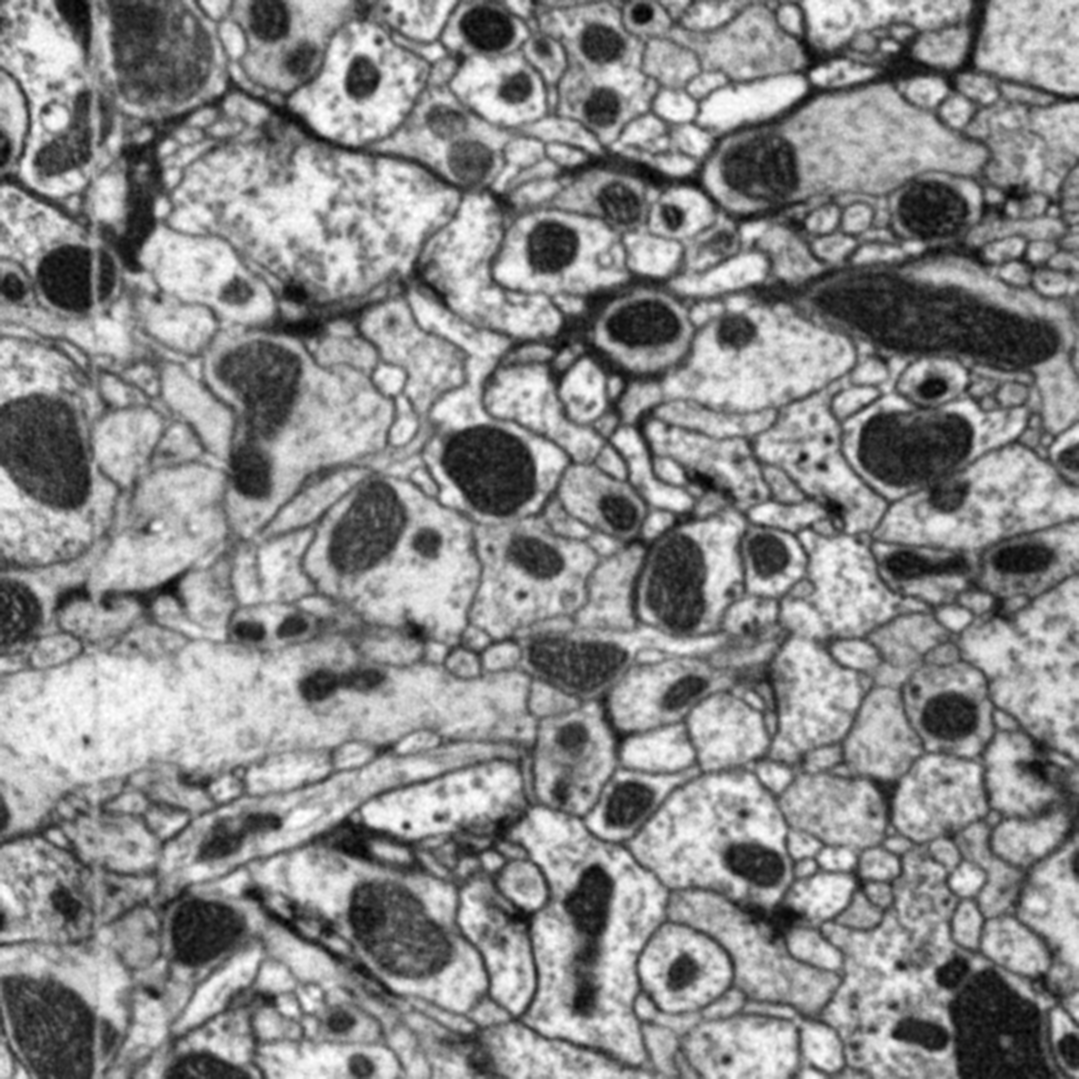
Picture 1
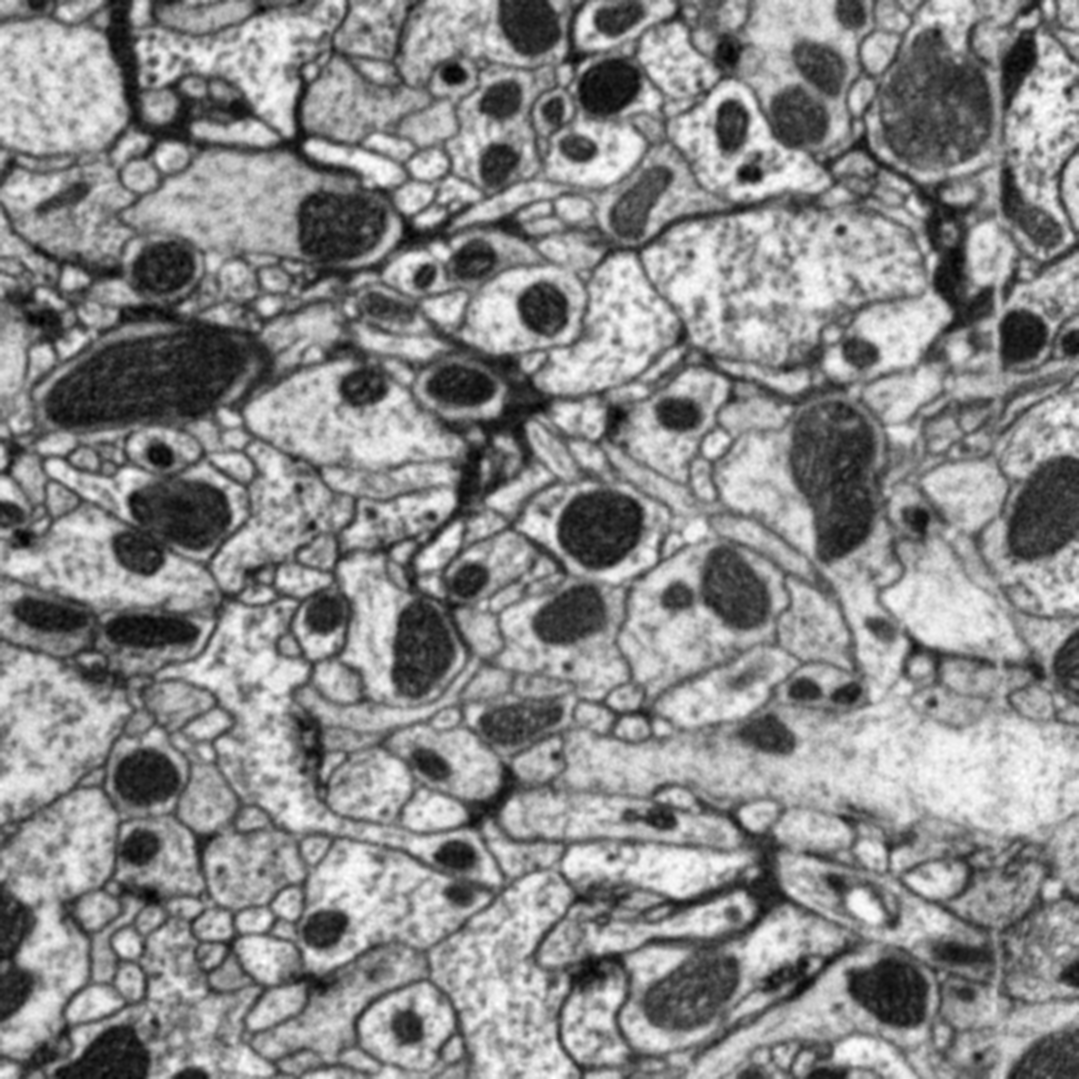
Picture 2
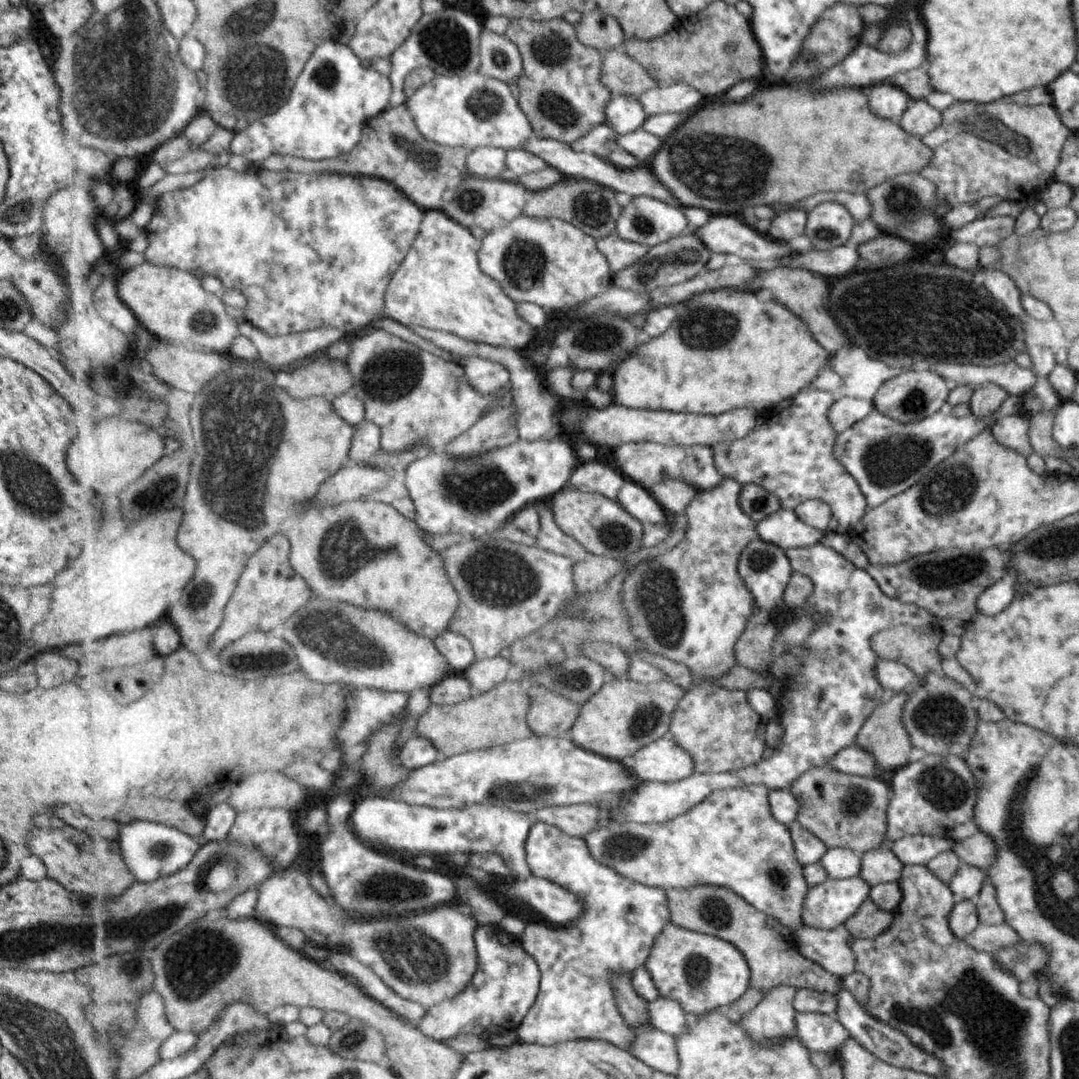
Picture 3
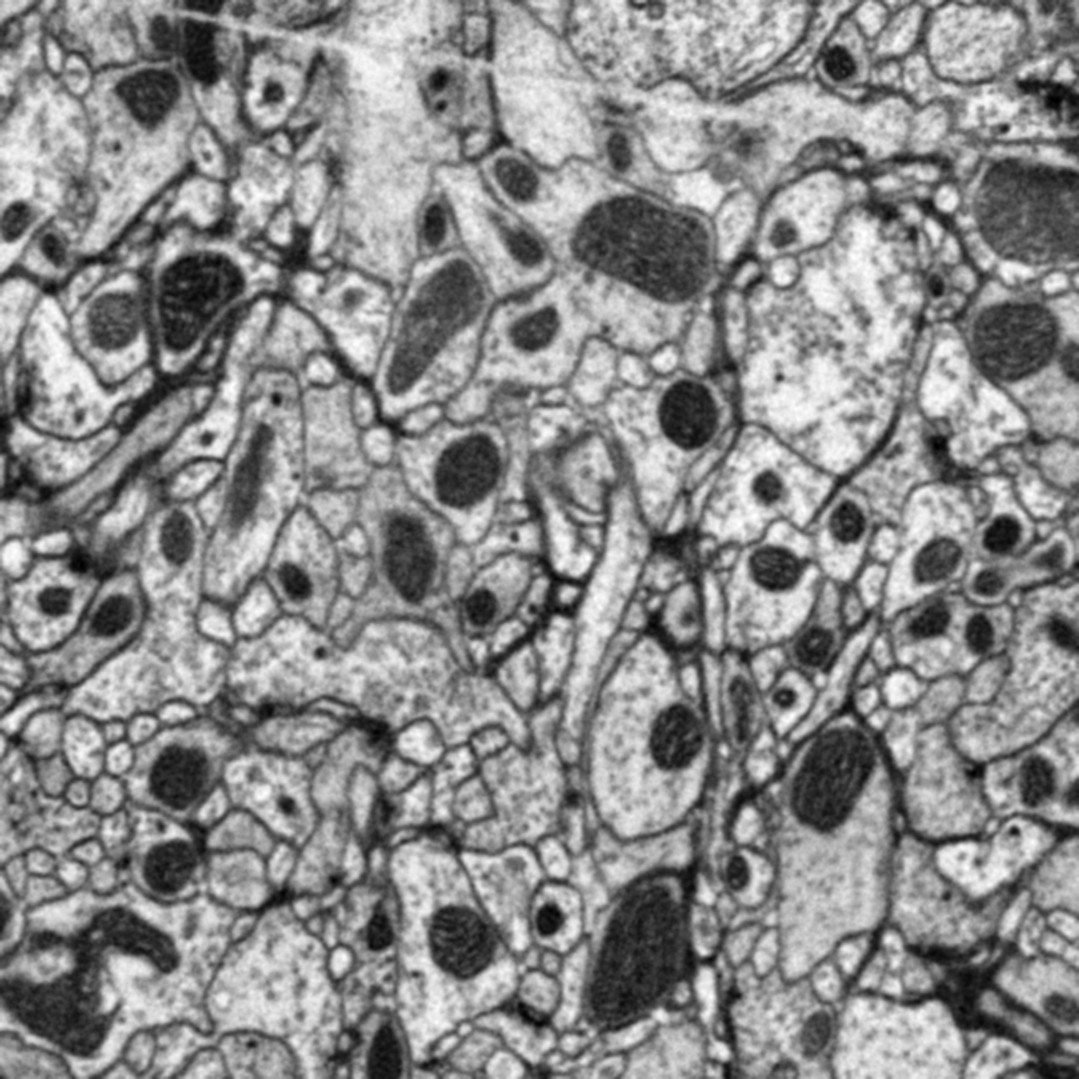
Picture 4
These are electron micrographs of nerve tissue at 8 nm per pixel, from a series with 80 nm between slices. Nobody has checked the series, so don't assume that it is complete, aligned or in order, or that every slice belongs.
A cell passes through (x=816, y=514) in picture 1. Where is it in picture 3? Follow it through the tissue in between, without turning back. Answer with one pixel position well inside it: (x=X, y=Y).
(x=783, y=528)

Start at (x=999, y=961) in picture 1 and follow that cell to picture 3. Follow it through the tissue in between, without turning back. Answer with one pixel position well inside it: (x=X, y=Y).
(x=990, y=939)

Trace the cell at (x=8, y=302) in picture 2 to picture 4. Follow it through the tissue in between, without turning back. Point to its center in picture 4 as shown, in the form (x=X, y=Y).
(x=663, y=1074)

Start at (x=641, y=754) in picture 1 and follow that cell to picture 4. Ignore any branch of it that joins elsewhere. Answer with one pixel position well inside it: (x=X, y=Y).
(x=258, y=609)

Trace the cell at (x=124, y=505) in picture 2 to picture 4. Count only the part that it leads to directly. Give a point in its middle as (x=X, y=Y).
(x=503, y=885)

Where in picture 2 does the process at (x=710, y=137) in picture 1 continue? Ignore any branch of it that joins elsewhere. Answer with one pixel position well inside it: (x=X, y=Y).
(x=411, y=197)

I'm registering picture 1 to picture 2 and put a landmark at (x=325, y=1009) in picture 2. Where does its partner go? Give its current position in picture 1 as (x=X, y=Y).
(x=768, y=947)

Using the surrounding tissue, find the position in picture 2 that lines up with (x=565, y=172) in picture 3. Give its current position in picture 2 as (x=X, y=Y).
(x=502, y=218)

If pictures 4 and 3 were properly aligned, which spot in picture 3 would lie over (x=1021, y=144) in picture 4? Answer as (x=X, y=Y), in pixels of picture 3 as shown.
(x=54, y=106)

